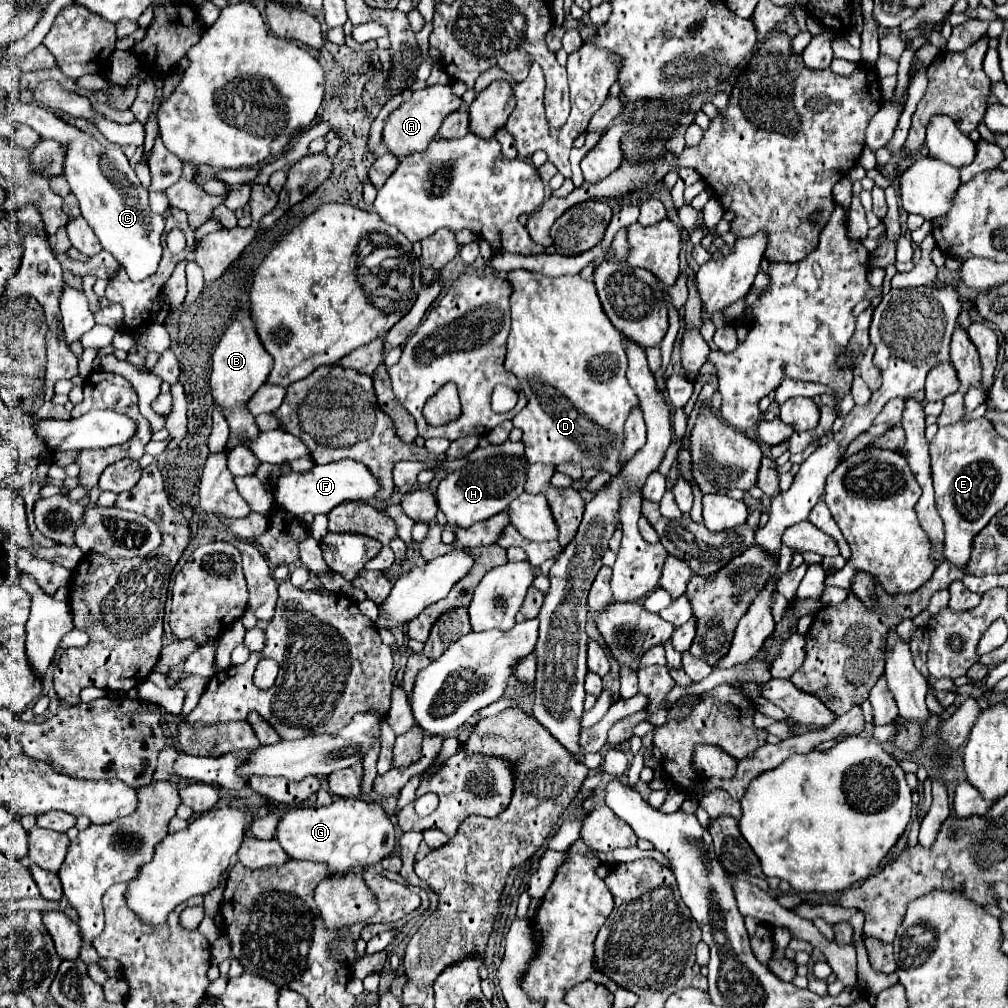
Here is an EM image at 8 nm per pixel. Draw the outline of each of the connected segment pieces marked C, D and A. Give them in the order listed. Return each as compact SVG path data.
M15 103L9 109L9 115L15 121L27 123L33 127L41 139L53 139L63 145L63 169L65 179L71 187L71 193L77 197L81 205L81 215L91 225L95 235L99 237L105 251L109 251L121 267L125 267L127 275L133 281L141 281L157 271L161 261L161 235L165 229L163 217L149 211L147 189L141 187L133 167L121 149L105 149L93 135L79 131L77 127L65 123L59 115L49 109L41 109L31 103Z
M517 269L517 271L509 271L507 273L509 283L513 285L513 295L511 295L511 333L507 339L507 359L505 359L505 369L513 371L519 381L521 381L521 389L527 395L527 405L513 417L513 425L519 427L523 431L523 445L525 445L525 455L529 459L529 463L577 463L583 469L599 469L605 471L609 475L617 475L621 469L619 457L621 457L621 433L623 433L623 423L631 411L631 407L635 407L637 395L633 393L633 389L627 383L625 371L627 371L627 355L625 355L625 347L621 345L621 333L617 333L617 329L611 325L609 317L605 317L605 311L601 309L601 301L597 297L595 285L591 281L581 279L579 275L563 275L563 277L545 277L539 273L531 273L525 269Z
M433 85L421 91L413 91L411 99L405 101L401 107L397 107L385 121L383 141L389 147L389 151L397 157L407 157L409 153L423 153L429 147L429 141L437 137L441 121L449 113L455 113L461 107L463 107L463 99L455 97L449 85Z

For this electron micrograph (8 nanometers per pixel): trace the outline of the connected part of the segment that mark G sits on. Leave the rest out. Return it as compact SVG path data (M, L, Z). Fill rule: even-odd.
M337 799L329 807L291 809L277 825L277 841L293 859L325 863L333 875L377 865L389 857L397 845L395 827L383 807L363 799Z

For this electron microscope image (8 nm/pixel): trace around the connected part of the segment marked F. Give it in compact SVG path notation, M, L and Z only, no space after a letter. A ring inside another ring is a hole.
M341 459L341 461L333 461L327 465L315 465L311 471L307 473L291 473L291 475L283 475L273 483L273 495L277 505L285 507L287 511L291 511L293 515L301 517L305 513L329 513L333 507L347 503L347 501L357 501L357 503L365 503L365 501L373 501L377 499L377 493L381 491L381 485L377 481L377 477L373 477L373 473L369 473L369 469L365 465L361 465L359 461L353 459Z

